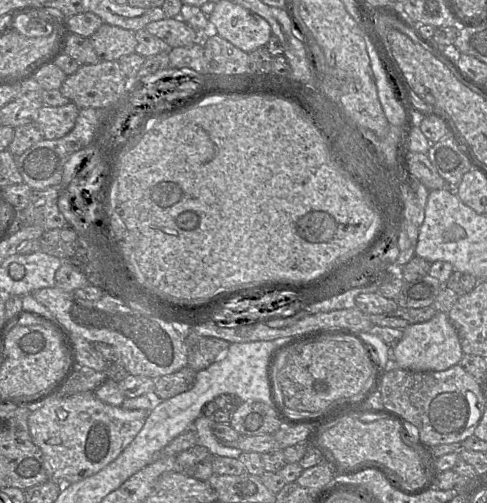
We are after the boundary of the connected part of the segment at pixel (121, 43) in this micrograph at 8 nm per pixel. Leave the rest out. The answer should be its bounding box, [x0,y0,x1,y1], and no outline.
[89,23,138,61]

